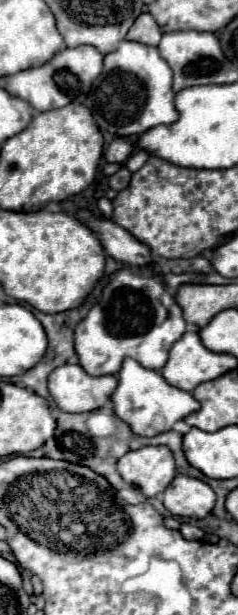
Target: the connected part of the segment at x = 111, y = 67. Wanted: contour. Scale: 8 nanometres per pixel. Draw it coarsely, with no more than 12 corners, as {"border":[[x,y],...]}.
{"border":[[123,40],[85,104],[101,130],[139,136],[179,118],[157,48]]}

